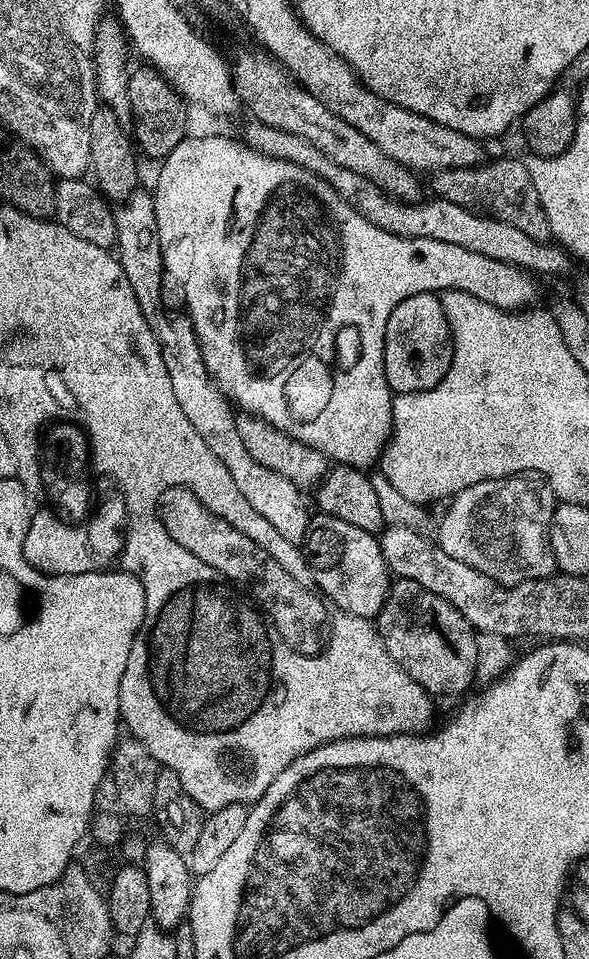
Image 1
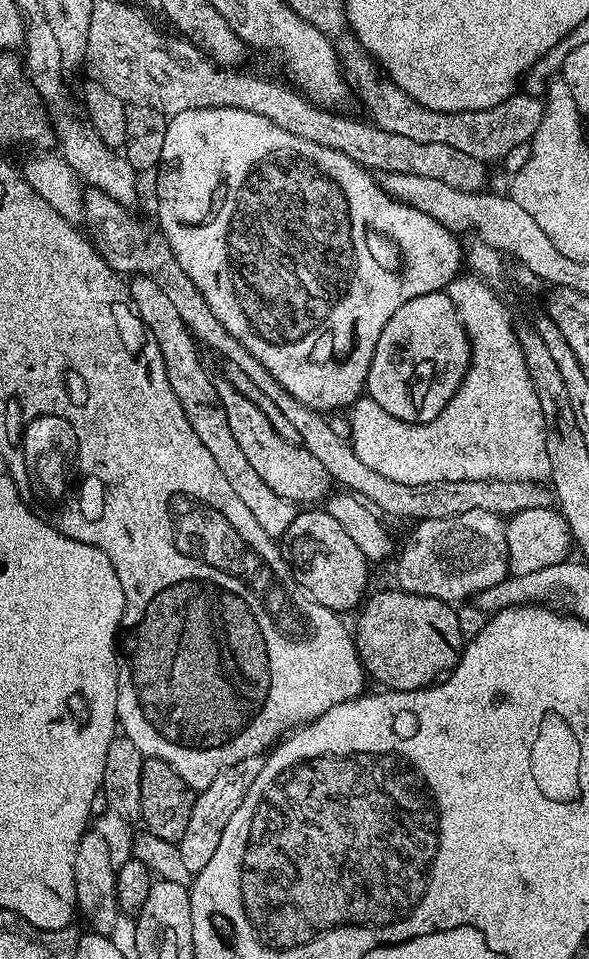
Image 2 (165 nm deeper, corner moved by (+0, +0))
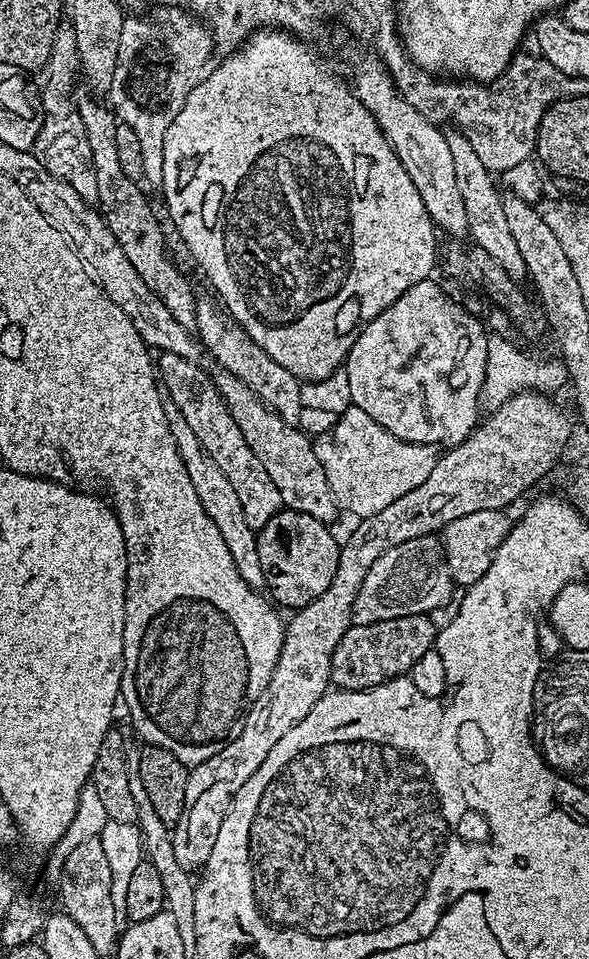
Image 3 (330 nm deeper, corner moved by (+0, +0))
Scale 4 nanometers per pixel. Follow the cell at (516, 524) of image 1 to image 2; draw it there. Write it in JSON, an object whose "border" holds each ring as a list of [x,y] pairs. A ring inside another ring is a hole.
{"border":[[[490,510],[419,521],[396,560],[397,585],[405,592],[449,602],[464,602],[468,595],[492,588],[509,575],[504,525],[501,516]]]}

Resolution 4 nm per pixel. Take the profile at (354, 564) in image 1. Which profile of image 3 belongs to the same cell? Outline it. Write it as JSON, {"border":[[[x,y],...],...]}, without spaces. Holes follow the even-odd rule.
{"border":[[[282,510],[277,516],[270,518],[270,522],[266,522],[264,528],[259,529],[256,537],[258,558],[261,559],[267,591],[277,605],[285,604],[286,607],[292,608],[291,610],[299,610],[310,602],[314,602],[314,598],[318,598],[324,593],[326,586],[330,586],[330,582],[338,570],[341,545],[338,540],[336,544],[332,532],[328,528],[331,527],[325,521],[314,518],[310,514]]]}

